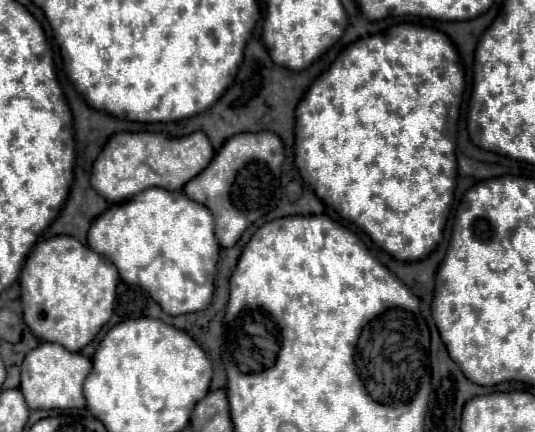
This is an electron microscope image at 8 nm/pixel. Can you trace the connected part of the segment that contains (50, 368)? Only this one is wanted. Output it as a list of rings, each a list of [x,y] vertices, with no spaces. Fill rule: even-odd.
[[[41,342],[37,348],[33,348],[23,364],[21,364],[21,386],[19,390],[25,396],[25,402],[31,410],[43,408],[43,410],[53,410],[53,408],[83,408],[85,398],[83,398],[83,380],[91,372],[91,360],[83,356],[81,352],[69,352],[59,344],[51,342]]]

